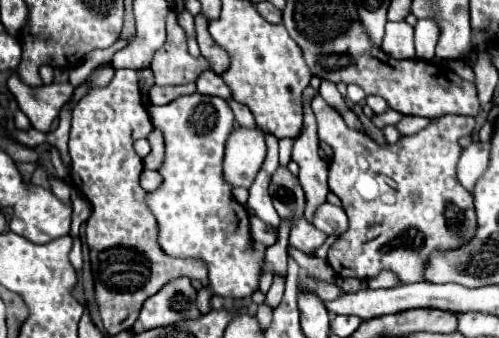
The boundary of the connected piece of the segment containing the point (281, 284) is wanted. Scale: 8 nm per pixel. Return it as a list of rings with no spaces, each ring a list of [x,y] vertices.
[[[273,274],[273,284],[271,284],[269,292],[267,292],[265,302],[267,302],[271,308],[275,308],[275,306],[281,302],[281,298],[283,298],[283,290],[285,290],[285,278],[279,278],[277,274]]]

